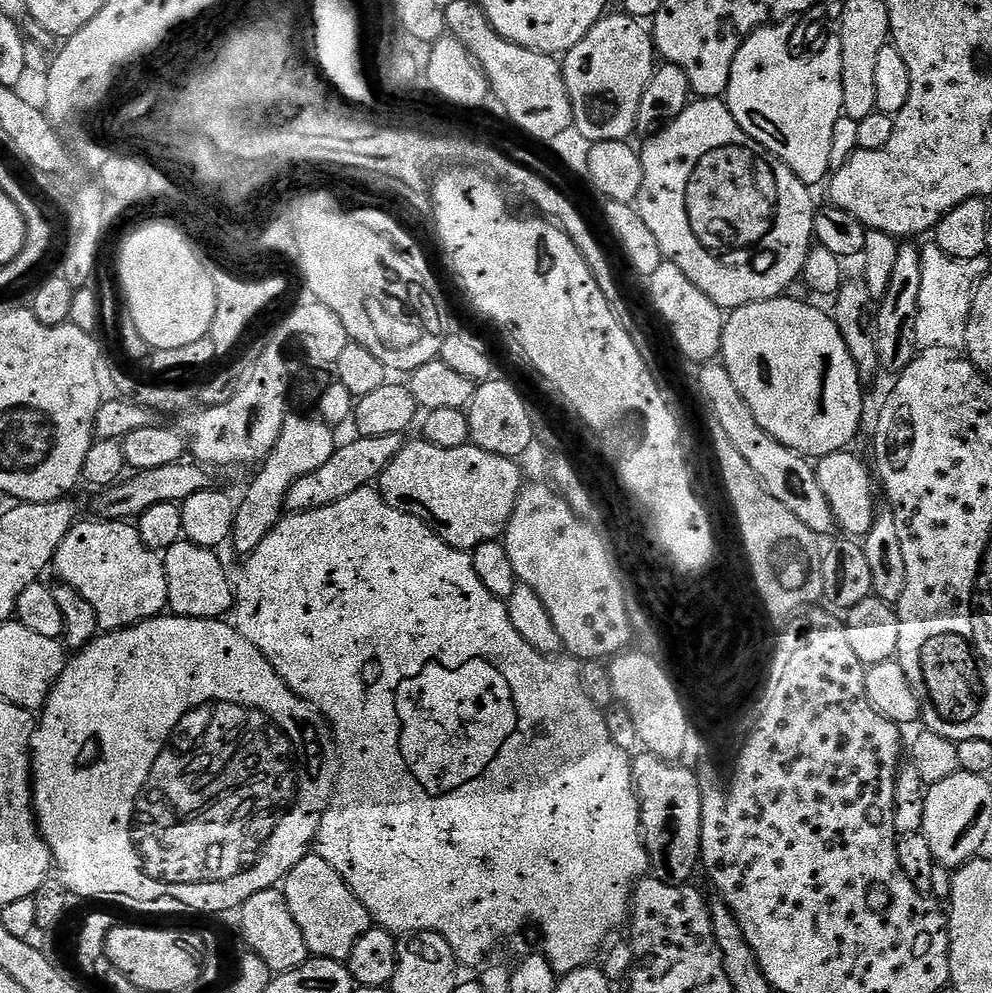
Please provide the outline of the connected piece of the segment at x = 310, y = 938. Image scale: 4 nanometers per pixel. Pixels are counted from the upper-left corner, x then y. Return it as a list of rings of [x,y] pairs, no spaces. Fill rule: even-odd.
[[[305,854],[288,872],[282,881],[282,891],[286,902],[290,906],[290,914],[294,914],[294,922],[298,922],[298,930],[302,930],[302,938],[306,938],[306,946],[313,957],[321,960],[347,961],[350,950],[354,950],[354,942],[366,934],[366,930],[373,927],[374,921],[366,906],[362,906],[359,898],[352,893],[350,886],[326,862],[323,854]]]

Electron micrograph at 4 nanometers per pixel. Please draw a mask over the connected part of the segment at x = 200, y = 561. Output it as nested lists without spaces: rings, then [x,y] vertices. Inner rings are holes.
[[[181,539],[163,553],[168,587],[168,608],[175,615],[190,618],[214,620],[223,617],[223,612],[231,613],[234,608],[234,584],[228,581],[228,572],[217,553],[211,548],[203,548]]]

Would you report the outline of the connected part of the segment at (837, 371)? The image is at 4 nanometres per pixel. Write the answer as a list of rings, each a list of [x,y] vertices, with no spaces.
[[[785,294],[774,300],[759,300],[735,309],[724,322],[720,356],[724,369],[728,371],[731,380],[734,381],[734,386],[738,386],[738,394],[742,394],[742,398],[746,398],[746,406],[750,406],[750,414],[754,414],[754,418],[758,418],[758,426],[762,426],[762,430],[766,430],[766,434],[770,434],[778,442],[782,442],[782,446],[799,452],[802,456],[819,458],[826,454],[845,451],[851,445],[848,443],[859,434],[860,423],[864,420],[865,389],[860,382],[858,366],[855,365],[854,358],[851,357],[833,317],[827,311],[824,313],[822,309],[815,308],[812,304],[803,304],[802,301],[791,300],[790,297],[791,295]]]

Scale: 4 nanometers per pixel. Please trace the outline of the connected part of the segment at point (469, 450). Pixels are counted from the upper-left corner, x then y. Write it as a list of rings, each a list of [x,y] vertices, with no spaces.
[[[423,438],[409,439],[380,475],[378,491],[386,503],[403,512],[409,512],[411,516],[417,516],[450,546],[471,550],[482,542],[500,540],[503,537],[504,527],[512,517],[522,487],[520,468],[516,464],[519,463],[511,456],[490,454],[471,442],[457,448],[443,448],[434,446]]]

